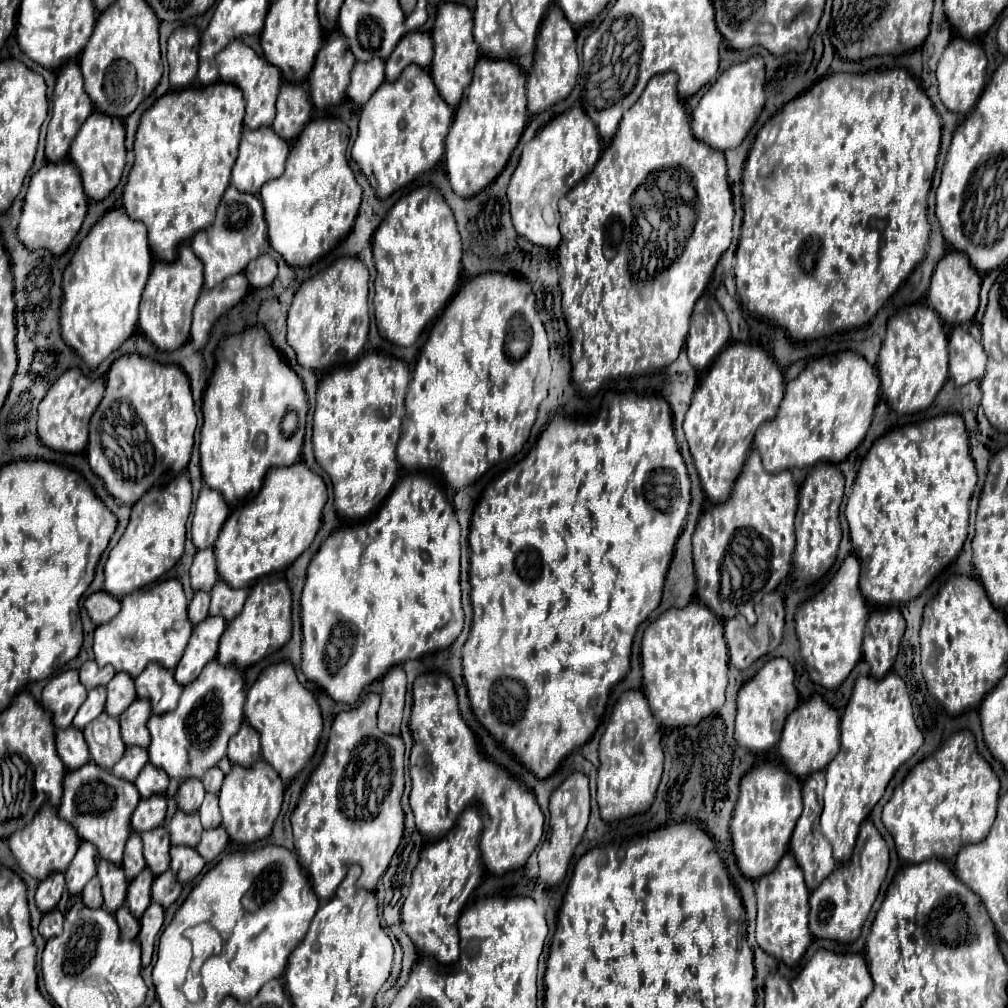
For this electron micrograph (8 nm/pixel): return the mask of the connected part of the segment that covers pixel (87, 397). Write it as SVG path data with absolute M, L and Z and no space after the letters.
M70 368L52 384L48 396L40 402L38 408L38 436L44 446L58 452L82 452L88 444L88 422L92 412L98 408L104 396L102 380L92 380L84 376L78 368Z

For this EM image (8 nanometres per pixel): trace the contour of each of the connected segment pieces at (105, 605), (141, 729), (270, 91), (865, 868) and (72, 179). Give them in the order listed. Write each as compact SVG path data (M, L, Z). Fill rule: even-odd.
M100 590L100 592L94 592L94 594L90 594L86 598L84 608L88 610L92 622L98 626L98 624L104 624L104 622L112 620L112 616L118 614L120 600L116 596L112 596L112 594Z
M136 698L126 712L122 712L120 720L120 728L122 728L122 740L128 746L144 746L148 748L148 728L146 722L152 716L152 704L150 700L144 698Z
M232 40L232 44L228 44L228 48L220 52L220 56L216 56L216 62L220 64L220 80L236 84L244 92L244 102L246 102L244 124L248 128L270 126L276 115L275 103L278 88L282 84L280 72L272 64L268 64L264 58L258 58L258 54L242 40Z
M868 818L860 826L860 834L848 862L838 864L832 876L826 876L820 888L810 892L810 930L818 938L838 940L838 942L854 942L860 936L862 924L878 896L878 890L886 878L890 864L890 854L884 838L880 836L874 822Z
M72 160L48 162L30 180L18 222L18 238L28 248L46 248L52 254L62 254L78 234L86 208L88 196L84 196L84 186L80 184L76 164L72 164Z

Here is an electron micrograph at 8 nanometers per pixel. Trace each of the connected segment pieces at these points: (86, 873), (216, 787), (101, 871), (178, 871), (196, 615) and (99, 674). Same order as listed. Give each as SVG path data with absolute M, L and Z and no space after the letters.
M86 840L80 842L80 848L66 870L66 888L70 894L80 894L88 880L96 874L96 848Z
M216 766L216 768L210 768L210 770L206 772L206 776L202 778L206 792L212 792L212 794L218 794L218 792L220 792L222 780L224 780L224 772L222 772L218 766Z
M100 860L98 864L98 878L102 882L102 894L104 894L104 908L108 912L116 912L126 900L126 888L128 880L124 876L124 870L120 864L112 864L108 860Z
M172 846L170 848L170 868L174 870L176 878L184 884L184 882L190 882L194 880L202 868L204 868L204 858L190 846Z
M196 592L190 606L188 606L188 618L192 624L202 622L208 616L208 606L210 606L210 594L208 592Z
M88 660L80 668L80 682L90 690L96 686L106 686L114 674L116 674L116 670L112 666L100 668L96 664L96 660Z

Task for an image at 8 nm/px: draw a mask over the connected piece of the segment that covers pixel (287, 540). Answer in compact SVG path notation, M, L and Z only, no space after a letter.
M304 462L272 468L254 500L232 510L214 544L218 574L232 588L248 588L260 576L286 570L314 540L322 508L326 504L326 484Z

